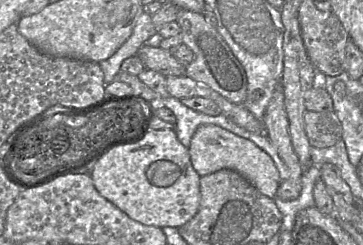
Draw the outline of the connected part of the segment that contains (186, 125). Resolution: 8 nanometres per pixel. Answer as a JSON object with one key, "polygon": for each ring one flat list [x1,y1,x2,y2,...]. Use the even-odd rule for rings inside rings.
{"polygon":[[158,96,151,106,154,110,158,107,167,107,174,113,176,117,174,131,178,140,186,148,189,147,195,131,202,125,214,124,227,130,226,127,219,123,211,123,211,119,213,118,207,117,207,114,188,108,182,104,181,100,172,96,166,98]]}

